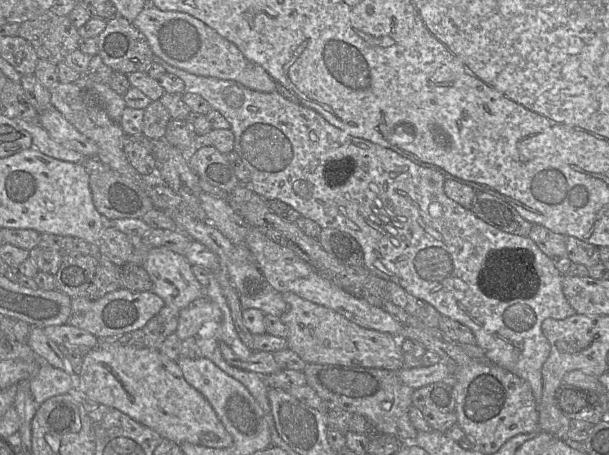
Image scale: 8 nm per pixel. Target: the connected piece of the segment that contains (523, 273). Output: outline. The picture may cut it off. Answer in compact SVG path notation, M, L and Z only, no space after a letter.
M153 54L153 61L154 60L155 60L155 62L161 64L165 68L166 73L171 73L171 74L176 75L177 77L179 77L184 82L184 92L196 93L196 94L199 94L200 96L202 96L210 104L210 106L214 110L217 110L218 112L220 112L226 118L226 120L230 123L230 125L231 125L230 129L232 130L232 132L234 134L234 149L233 149L233 151L235 151L239 155L243 165L245 166L245 168L250 173L250 185L248 185L248 187L250 187L254 192L256 192L260 197L262 197L266 201L280 200L280 201L286 203L287 205L289 205L290 207L292 207L293 209L298 211L301 216L303 216L305 218L309 218L309 219L313 220L314 222L316 222L322 229L323 228L334 228L334 229L340 230L340 231L345 232L345 233L349 234L350 236L352 236L362 248L364 266L367 269L369 269L372 273L376 274L377 276L385 279L386 281L391 281L391 282L394 282L394 283L400 285L403 289L405 289L408 293L410 293L414 297L428 302L442 316L446 316L446 317L449 317L451 319L454 319L454 320L466 325L467 327L469 327L471 329L471 331L473 332L475 338L476 338L475 344L477 344L479 347L481 347L483 349L483 351L486 353L486 356L485 356L486 360L512 372L516 376L525 380L530 385L531 390L532 390L533 395L534 395L534 398L537 402L537 410L538 410L538 403L539 403L539 400L541 399L541 396L542 396L542 366L543 366L544 362L546 361L546 359L550 353L550 344L542 332L542 328L541 328L542 322L547 318L562 320L562 319L565 319L567 317L570 317L570 316L576 314L576 311L569 304L568 300L566 299L566 297L563 293L563 289L562 289L563 275L555 268L555 266L552 262L552 259L549 256L547 256L546 254L544 254L537 247L537 245L534 243L534 241L532 239L530 239L528 236L519 236L519 235L514 235L514 234L510 234L510 233L501 231L501 230L495 228L494 226L491 226L490 224L484 222L480 218L478 218L470 209L466 209L466 208L460 206L459 204L457 204L448 195L448 193L445 189L445 185L444 185L444 175L442 173L440 173L439 171L437 171L433 168L427 167L427 166L419 165L418 163L410 160L409 158L405 158L405 157L401 156L400 154L394 152L393 150L390 150L388 148L385 148L383 146L380 146L378 144L370 142L368 140L351 136L351 135L347 134L346 132L342 131L341 129L330 124L321 114L319 114L315 110L308 108L306 106L303 106L299 102L295 102L295 101L292 101L290 99L287 99L286 97L281 95L278 91L258 92L258 91L251 90L251 89L245 87L244 85L236 82L236 81L233 81L233 80L222 80L222 79L215 78L215 77L206 77L206 76L194 75L194 74L191 74L185 70L179 69L177 67L174 67L174 66L166 63L165 61L156 57Z

